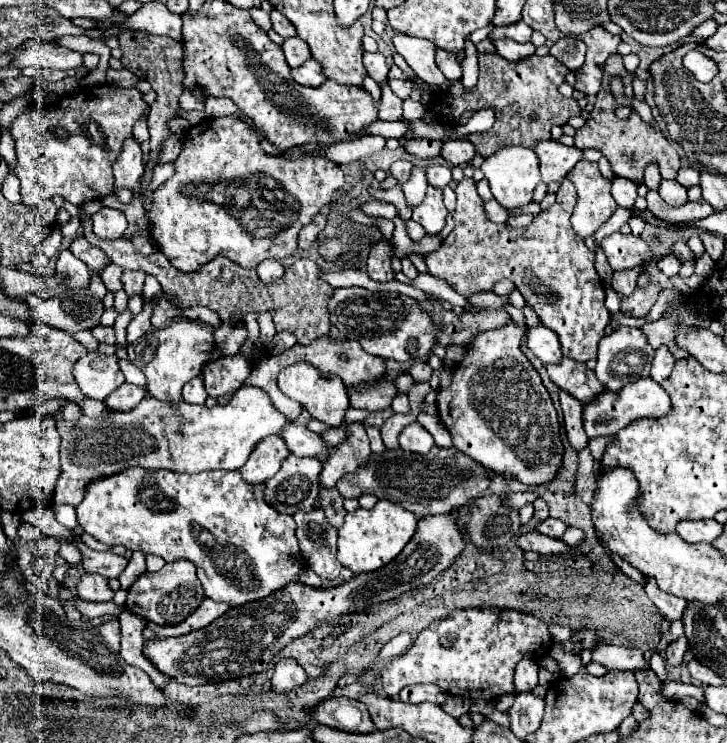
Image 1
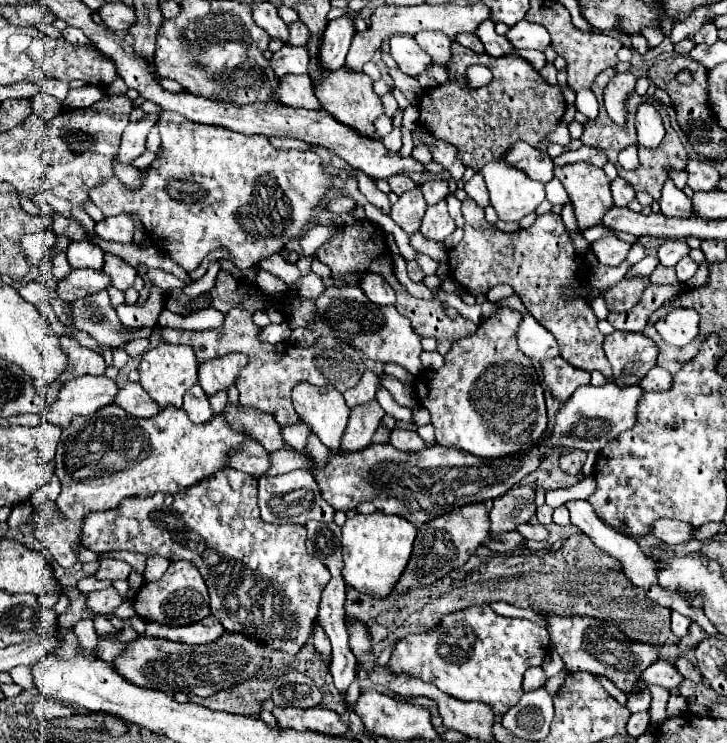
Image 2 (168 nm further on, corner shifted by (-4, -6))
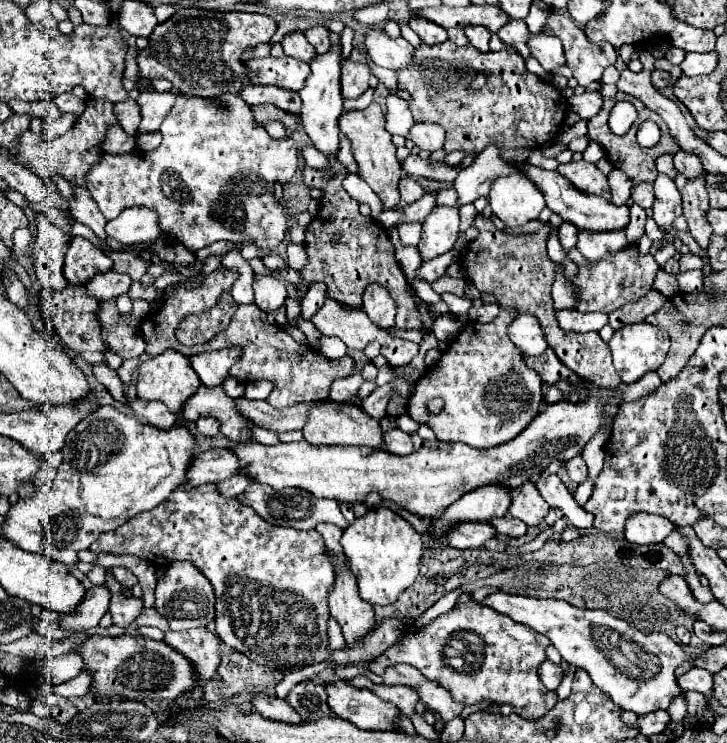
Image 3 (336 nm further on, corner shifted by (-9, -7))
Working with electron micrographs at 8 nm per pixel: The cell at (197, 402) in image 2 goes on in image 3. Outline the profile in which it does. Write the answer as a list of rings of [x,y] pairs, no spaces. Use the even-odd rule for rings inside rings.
[[[200,417],[200,421],[196,421],[196,429],[206,437],[214,437],[220,433],[220,421],[214,417]]]

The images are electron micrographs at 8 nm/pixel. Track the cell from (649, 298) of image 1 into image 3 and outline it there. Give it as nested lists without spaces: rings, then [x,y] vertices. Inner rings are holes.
[[[630,243],[626,249],[606,255],[604,259],[596,261],[584,267],[578,267],[576,277],[570,279],[570,283],[578,289],[578,301],[576,301],[576,311],[580,313],[590,313],[590,311],[602,311],[602,313],[612,313],[616,309],[620,309],[620,305],[630,303],[630,301],[638,301],[640,297],[644,297],[650,289],[652,289],[652,281],[656,277],[656,273],[660,271],[660,265],[654,261],[654,257],[648,255],[640,255],[638,253],[638,245]]]

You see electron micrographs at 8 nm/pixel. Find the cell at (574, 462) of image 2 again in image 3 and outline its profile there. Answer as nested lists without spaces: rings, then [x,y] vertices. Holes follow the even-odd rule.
[[[580,455],[572,457],[572,459],[566,463],[566,469],[568,469],[570,479],[572,479],[574,483],[578,483],[578,485],[584,483],[586,477],[588,477],[588,467],[586,467],[586,463],[584,463],[584,459],[582,459]]]

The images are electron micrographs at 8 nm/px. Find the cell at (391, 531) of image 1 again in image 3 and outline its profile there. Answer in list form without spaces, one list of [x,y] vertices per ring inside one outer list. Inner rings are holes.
[[[376,507],[376,509],[368,509],[368,513],[360,519],[356,519],[342,535],[342,547],[344,547],[344,555],[350,561],[352,573],[356,575],[358,581],[358,595],[372,603],[372,605],[390,605],[398,599],[400,593],[404,593],[418,577],[420,573],[420,559],[424,553],[424,543],[422,537],[412,529],[412,525],[408,525],[408,521],[404,521],[400,515],[396,515],[394,511],[386,509],[386,507]]]

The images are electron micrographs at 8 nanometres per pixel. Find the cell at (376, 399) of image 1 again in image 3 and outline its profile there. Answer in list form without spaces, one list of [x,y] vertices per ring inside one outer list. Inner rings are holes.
[[[352,373],[350,377],[340,377],[340,379],[334,379],[330,383],[330,399],[332,401],[346,401],[350,397],[356,397],[356,391],[362,383],[362,375],[360,373]]]

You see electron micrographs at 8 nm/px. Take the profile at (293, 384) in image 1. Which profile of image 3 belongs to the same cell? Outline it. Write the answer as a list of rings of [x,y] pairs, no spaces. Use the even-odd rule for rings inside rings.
[[[322,401],[310,409],[310,419],[302,429],[304,439],[318,447],[318,445],[366,445],[372,449],[384,449],[382,429],[376,419],[366,417],[366,413],[352,405],[342,405],[336,401]]]

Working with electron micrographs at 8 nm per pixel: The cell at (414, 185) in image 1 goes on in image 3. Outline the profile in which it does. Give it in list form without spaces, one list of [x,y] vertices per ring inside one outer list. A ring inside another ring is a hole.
[[[408,223],[400,225],[398,237],[400,237],[400,245],[404,247],[416,245],[416,241],[420,241],[420,225],[408,225]]]

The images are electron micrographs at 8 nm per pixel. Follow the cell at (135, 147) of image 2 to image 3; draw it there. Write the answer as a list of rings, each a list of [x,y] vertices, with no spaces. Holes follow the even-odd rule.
[[[144,91],[140,93],[140,97],[136,99],[140,109],[142,109],[142,123],[138,133],[152,133],[156,129],[160,129],[164,117],[168,115],[168,111],[172,109],[176,99],[176,91]]]

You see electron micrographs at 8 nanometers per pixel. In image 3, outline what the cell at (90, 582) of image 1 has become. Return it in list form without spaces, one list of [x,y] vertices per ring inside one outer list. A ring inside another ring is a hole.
[[[108,579],[108,587],[110,587],[110,593],[112,593],[112,599],[110,599],[110,613],[114,617],[114,625],[118,627],[128,627],[136,621],[136,617],[140,615],[140,611],[144,609],[144,603],[142,599],[136,599],[136,597],[124,597],[120,593],[120,585],[114,583],[114,579]]]

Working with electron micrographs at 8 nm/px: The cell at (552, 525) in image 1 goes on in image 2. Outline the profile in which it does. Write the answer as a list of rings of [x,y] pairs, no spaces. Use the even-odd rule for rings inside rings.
[[[521,524],[517,530],[527,540],[547,540],[549,538],[549,530],[543,524]]]

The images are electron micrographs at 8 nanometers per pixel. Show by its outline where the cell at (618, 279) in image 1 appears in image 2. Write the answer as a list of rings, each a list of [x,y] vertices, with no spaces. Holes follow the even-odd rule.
[[[645,256],[641,262],[633,264],[633,266],[627,270],[625,278],[631,280],[631,278],[639,278],[639,276],[651,276],[651,272],[655,270],[657,264],[659,264],[659,258],[657,258],[657,256]]]

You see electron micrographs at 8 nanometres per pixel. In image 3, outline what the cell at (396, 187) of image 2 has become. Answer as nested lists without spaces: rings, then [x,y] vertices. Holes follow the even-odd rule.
[[[404,175],[404,177],[400,179],[400,195],[402,195],[402,201],[404,201],[404,203],[414,203],[414,201],[418,201],[424,193],[426,193],[426,191],[418,185],[416,179],[412,179],[412,177],[408,177],[408,175]]]

